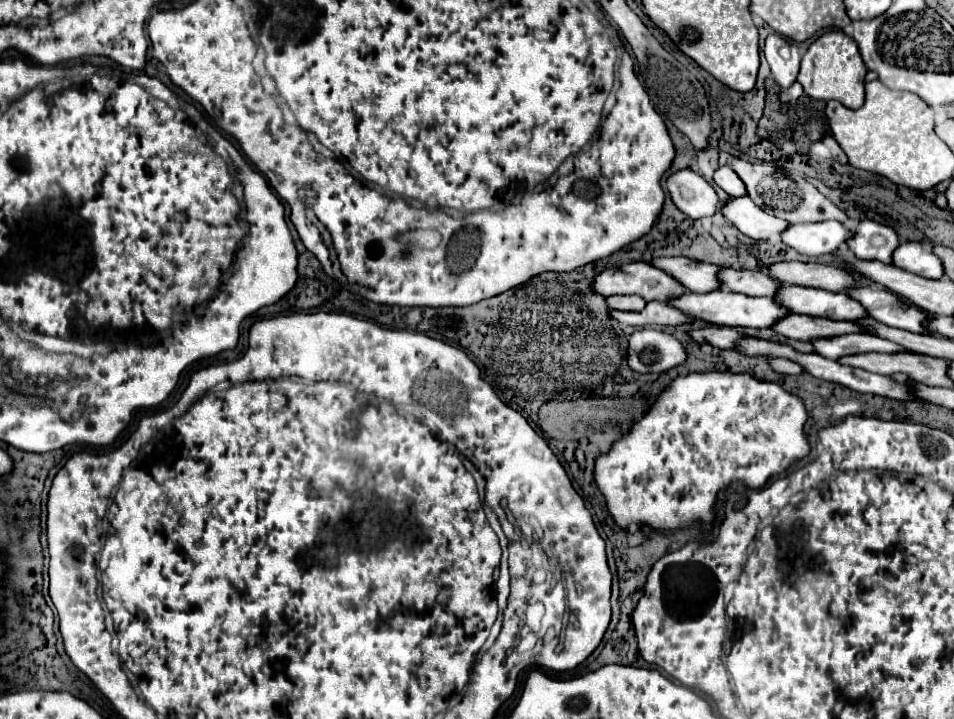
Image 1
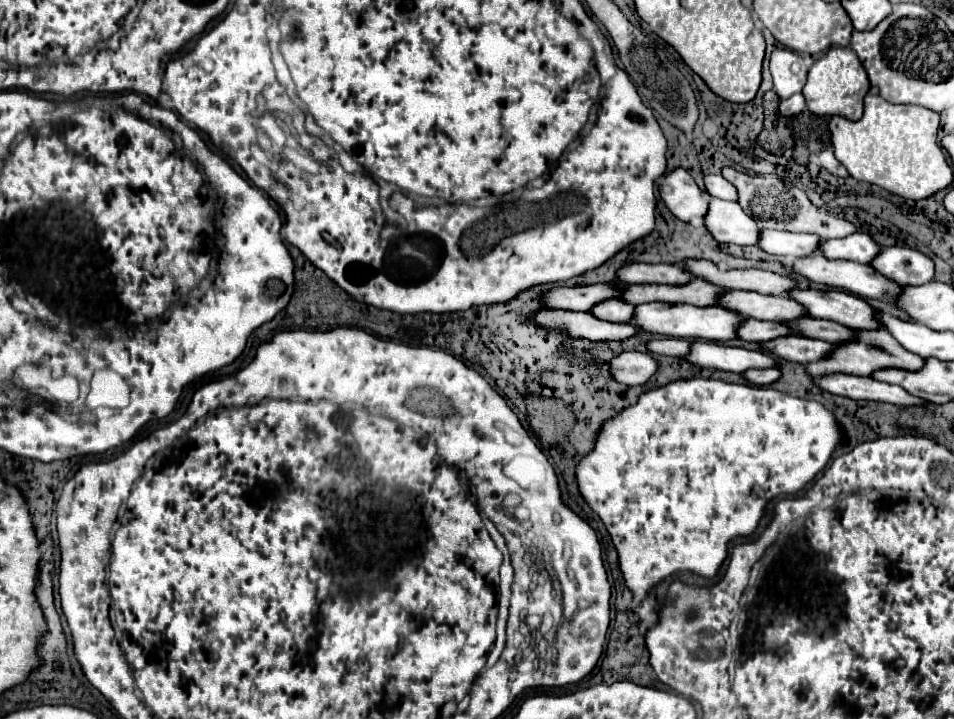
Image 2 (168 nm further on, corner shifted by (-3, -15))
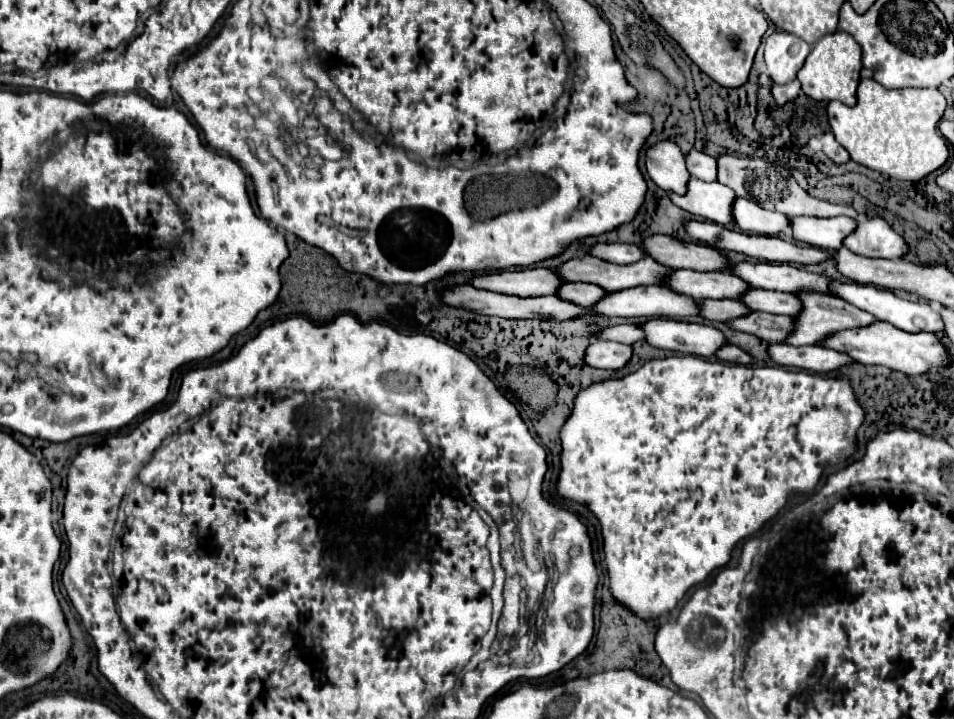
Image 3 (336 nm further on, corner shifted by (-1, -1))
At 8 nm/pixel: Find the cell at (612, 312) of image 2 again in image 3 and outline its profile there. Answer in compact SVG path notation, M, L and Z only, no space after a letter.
M566 282L566 286L562 284L556 290L556 296L560 300L572 302L572 304L576 304L580 308L590 308L604 294L606 294L606 290L600 290L598 286L592 286L592 284L576 284L576 282Z

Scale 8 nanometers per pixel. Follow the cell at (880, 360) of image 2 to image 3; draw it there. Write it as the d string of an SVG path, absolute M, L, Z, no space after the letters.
M814 290L808 292L800 292L796 294L802 302L802 310L798 316L794 316L794 330L792 334L788 334L788 338L784 342L788 342L790 346L806 346L806 344L816 344L818 338L826 338L828 334L836 332L836 330L844 330L844 328L856 328L856 326L866 326L868 322L874 322L872 314L840 300L828 294L818 294Z

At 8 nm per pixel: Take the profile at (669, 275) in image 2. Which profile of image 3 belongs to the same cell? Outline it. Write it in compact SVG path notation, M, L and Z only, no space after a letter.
M596 242L588 250L588 256L600 258L600 260L606 260L612 264L632 264L632 262L638 262L644 256L644 252L636 244L622 244L622 242L600 244L600 242Z

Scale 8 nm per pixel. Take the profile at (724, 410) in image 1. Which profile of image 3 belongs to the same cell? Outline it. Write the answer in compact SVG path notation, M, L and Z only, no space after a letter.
M670 356L670 358L648 360L642 368L638 368L636 372L632 372L624 378L596 382L576 394L574 408L572 408L570 416L566 418L564 426L560 428L562 452L560 452L560 474L556 480L556 492L562 498L584 504L598 518L598 522L602 526L604 556L606 556L608 578L610 578L608 590L610 590L612 598L616 602L620 602L622 606L626 606L628 610L632 610L632 614L640 614L642 620L654 620L654 618L660 618L662 614L668 614L670 610L674 610L678 606L678 602L684 598L684 594L690 588L702 584L714 570L724 568L730 562L730 556L732 556L734 548L738 546L738 542L756 534L768 520L772 520L788 504L788 500L792 496L812 494L816 490L816 484L820 482L820 474L824 472L826 464L837 464L850 458L856 452L854 450L856 435L858 428L864 424L864 420L866 420L864 408L856 400L856 394L854 394L854 388L850 384L848 376L808 374L802 370L792 372L792 370L784 370L780 366L758 368L758 366L744 366L744 364L710 362L710 360L704 360L698 356Z

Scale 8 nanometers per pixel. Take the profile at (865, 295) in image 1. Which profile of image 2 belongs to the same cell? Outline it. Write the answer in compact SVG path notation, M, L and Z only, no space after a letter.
M798 288L790 292L790 298L796 298L800 304L806 304L812 318L834 320L848 328L858 330L880 330L882 322L876 318L874 310L864 298L846 294L842 290L810 290Z

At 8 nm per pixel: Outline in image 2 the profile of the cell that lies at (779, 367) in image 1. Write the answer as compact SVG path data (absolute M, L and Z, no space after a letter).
M768 368L768 370L748 370L746 374L744 374L752 384L758 384L758 386L770 386L770 384L774 384L776 380L780 380L780 376L782 376L782 372L776 368Z

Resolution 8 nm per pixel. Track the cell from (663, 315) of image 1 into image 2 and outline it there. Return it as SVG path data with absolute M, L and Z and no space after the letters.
M568 310L538 312L538 322L562 324L562 328L566 328L572 336L582 336L588 340L626 340L640 332L634 324L604 322L590 312L588 314L586 312L568 312Z

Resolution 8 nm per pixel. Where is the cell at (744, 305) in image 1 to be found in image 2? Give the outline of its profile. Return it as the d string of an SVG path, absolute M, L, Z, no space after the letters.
M648 302L640 304L638 312L632 320L638 328L654 334L664 334L672 338L702 338L702 340L714 340L714 342L724 342L724 340L736 340L738 338L738 328L742 326L742 320L746 316L732 312L730 308L720 308L720 306L692 306L692 304L666 304L666 302Z

